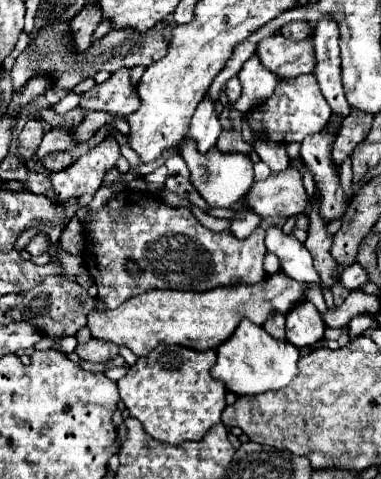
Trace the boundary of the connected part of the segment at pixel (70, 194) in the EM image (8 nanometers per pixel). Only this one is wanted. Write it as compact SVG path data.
M105 139L101 145L77 159L69 169L61 173L51 173L51 187L55 191L55 205L61 205L67 199L77 199L87 193L95 195L101 187L103 177L109 167L119 159L119 145L115 139Z

